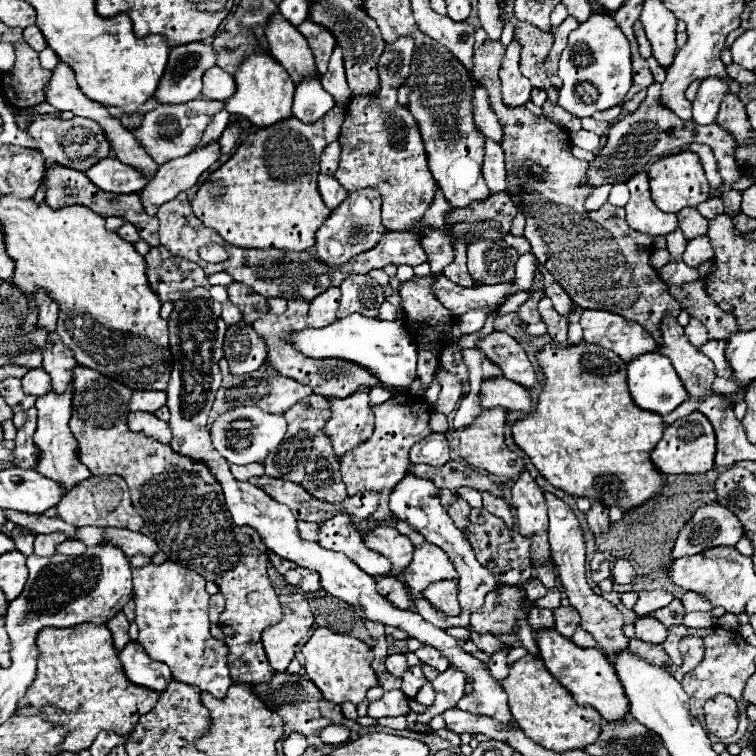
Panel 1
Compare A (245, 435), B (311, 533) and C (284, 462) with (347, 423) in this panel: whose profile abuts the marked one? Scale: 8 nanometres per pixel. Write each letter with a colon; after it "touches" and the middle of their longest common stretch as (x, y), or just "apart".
A: apart
B: apart
C: touches (330, 413)

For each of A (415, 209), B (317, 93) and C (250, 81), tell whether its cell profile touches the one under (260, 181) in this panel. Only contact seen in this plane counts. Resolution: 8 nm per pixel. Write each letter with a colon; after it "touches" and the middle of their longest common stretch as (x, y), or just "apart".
A: touches (341, 124)
B: touches (312, 121)
C: touches (274, 123)

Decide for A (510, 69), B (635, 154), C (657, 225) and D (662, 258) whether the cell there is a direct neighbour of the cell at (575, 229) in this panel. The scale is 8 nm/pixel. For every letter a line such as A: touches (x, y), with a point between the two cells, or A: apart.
A: touches (500, 85)
B: touches (584, 175)
C: touches (634, 229)
D: touches (650, 263)

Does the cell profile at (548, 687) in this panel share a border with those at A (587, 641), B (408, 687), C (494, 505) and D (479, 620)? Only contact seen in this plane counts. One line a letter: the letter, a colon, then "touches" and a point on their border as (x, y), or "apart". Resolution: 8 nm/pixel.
A: apart
B: apart
C: apart
D: touches (532, 655)

